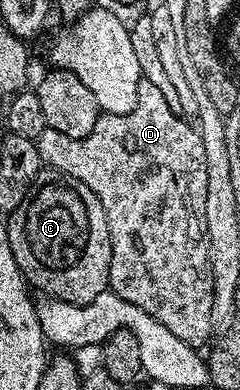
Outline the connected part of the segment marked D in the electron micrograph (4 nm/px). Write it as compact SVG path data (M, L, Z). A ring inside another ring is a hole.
M140 77L139 87L137 88L137 104L133 108L133 112L128 114L100 113L93 132L89 132L89 136L84 138L61 136L61 132L57 132L47 126L41 132L41 136L37 136L33 141L39 153L39 161L44 167L52 166L55 172L60 175L81 180L93 191L97 196L97 200L101 200L101 208L105 208L105 216L109 224L109 240L111 241L111 259L109 260L110 293L121 296L121 300L129 300L129 304L137 304L137 308L149 312L149 316L153 316L157 320L161 320L161 324L165 324L165 328L169 328L169 332L173 332L173 336L181 336L181 340L185 340L189 345L199 348L202 347L202 342L207 337L212 337L213 334L211 329L213 276L211 275L211 263L207 260L207 239L205 237L207 229L205 224L205 148L198 129L192 123L190 126L186 121L190 122L186 117L177 113L176 107L170 101L167 101L160 88L151 84L149 80Z

